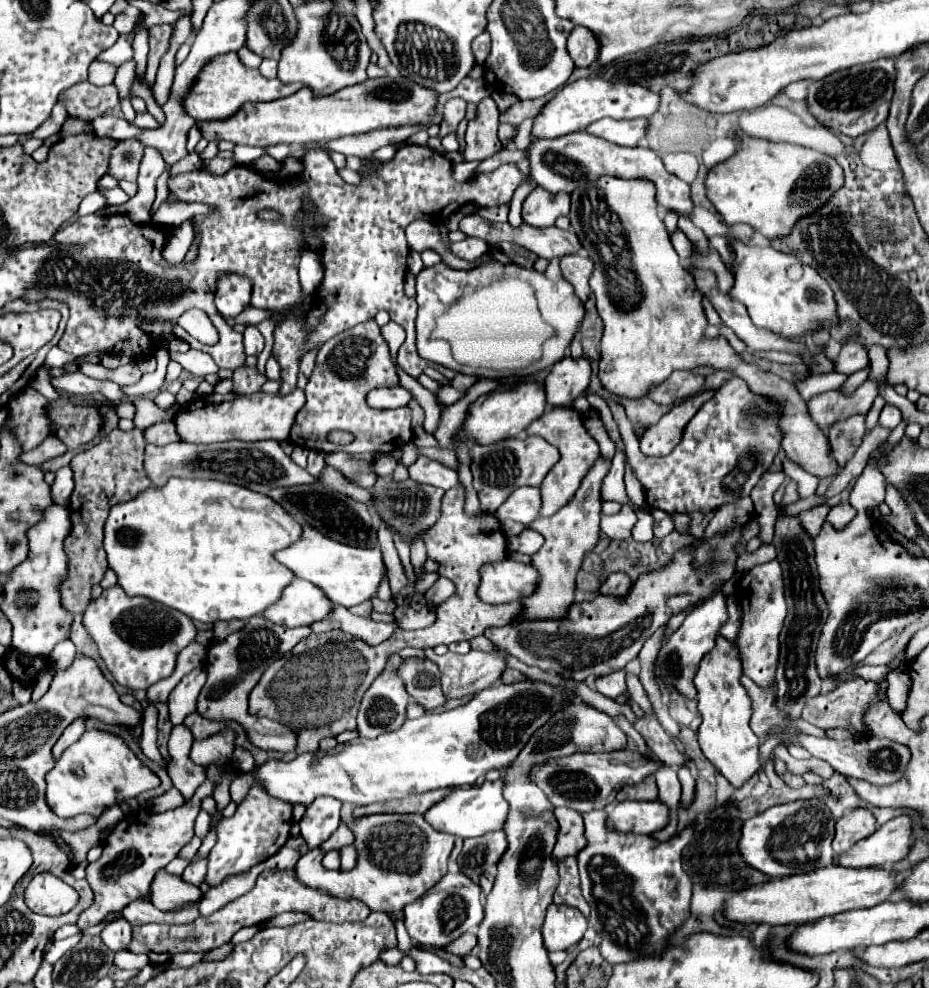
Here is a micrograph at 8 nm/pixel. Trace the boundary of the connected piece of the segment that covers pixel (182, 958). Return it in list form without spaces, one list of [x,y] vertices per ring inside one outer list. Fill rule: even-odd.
[[[181,952],[181,954],[175,954],[175,956],[171,958],[169,966],[171,966],[171,968],[189,968],[189,966],[193,966],[195,962],[201,962],[205,954],[207,954],[207,952]]]

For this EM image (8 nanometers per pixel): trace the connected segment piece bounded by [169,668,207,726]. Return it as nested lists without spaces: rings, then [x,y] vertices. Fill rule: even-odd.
[[[195,668],[183,680],[173,688],[169,696],[169,718],[173,726],[183,723],[183,718],[191,712],[195,712],[197,696],[203,688],[207,679],[207,673],[204,668]]]

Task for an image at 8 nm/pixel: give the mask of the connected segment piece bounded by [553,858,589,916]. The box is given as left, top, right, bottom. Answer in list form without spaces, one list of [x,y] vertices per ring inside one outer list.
[[[563,858],[559,862],[559,886],[553,896],[553,904],[567,904],[583,912],[583,916],[589,914],[589,904],[583,900],[583,894],[579,890],[579,870],[577,870],[577,858]]]

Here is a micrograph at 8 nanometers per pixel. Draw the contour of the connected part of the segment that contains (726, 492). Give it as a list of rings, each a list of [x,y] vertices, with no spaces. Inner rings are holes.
[[[727,380],[689,420],[675,450],[663,458],[651,458],[639,450],[635,428],[625,416],[623,404],[615,400],[607,400],[607,404],[617,422],[621,440],[625,440],[627,462],[647,494],[647,506],[661,508],[669,514],[713,512],[723,504],[749,496],[781,452],[781,404],[773,398],[753,394],[743,380]]]

